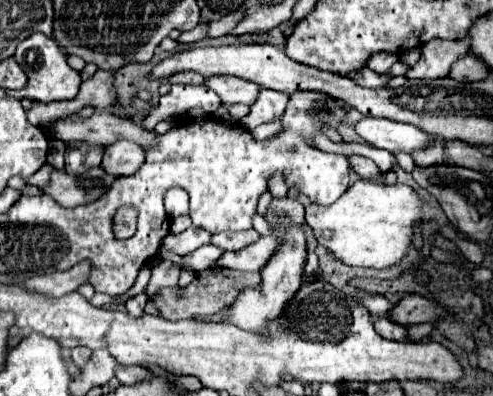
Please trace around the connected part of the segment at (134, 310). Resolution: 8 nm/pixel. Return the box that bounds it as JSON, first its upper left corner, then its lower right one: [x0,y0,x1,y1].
[127,293,147,317]

